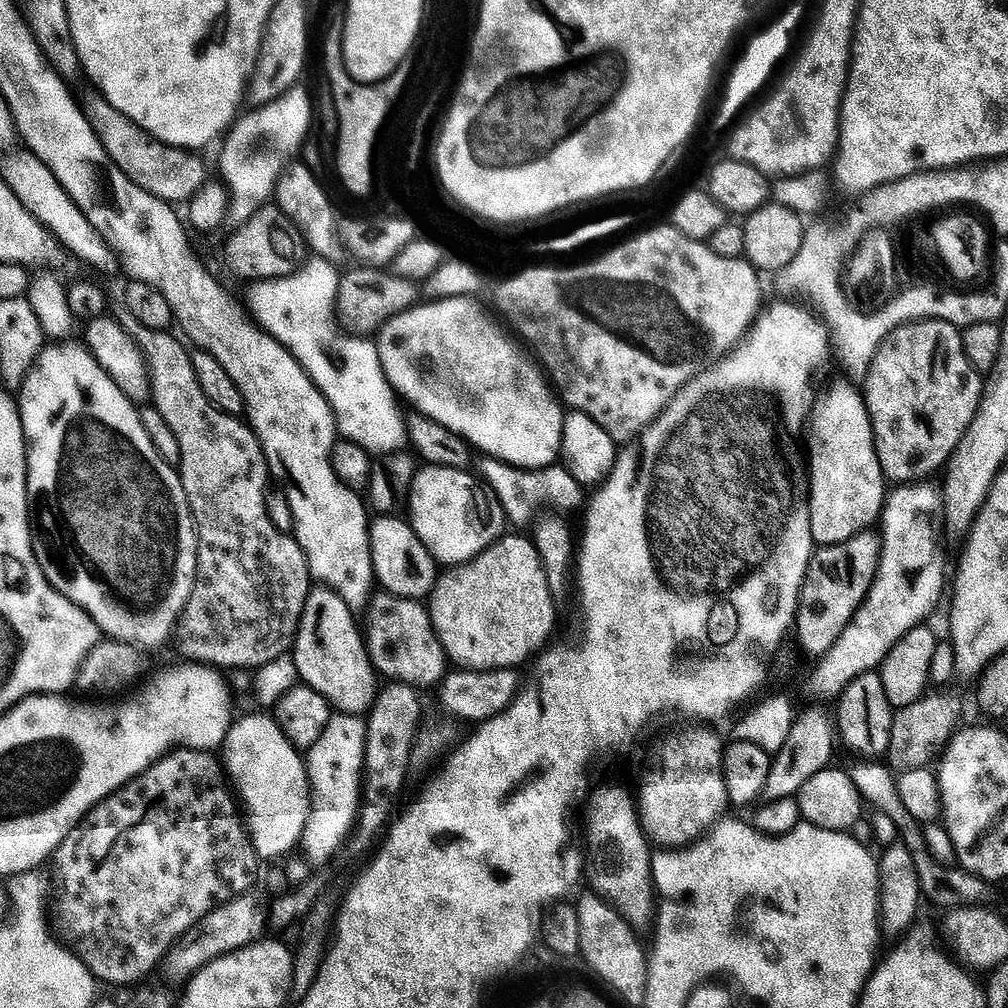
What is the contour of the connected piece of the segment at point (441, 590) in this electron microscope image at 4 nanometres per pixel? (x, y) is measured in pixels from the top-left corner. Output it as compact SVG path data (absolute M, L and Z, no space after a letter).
M506 536L497 539L467 564L449 567L445 571L448 573L437 579L426 604L432 628L444 647L445 656L453 665L464 670L497 672L500 668L516 670L519 664L527 665L530 657L549 643L548 635L556 622L556 604L552 601L554 588L548 582L539 547L524 536Z

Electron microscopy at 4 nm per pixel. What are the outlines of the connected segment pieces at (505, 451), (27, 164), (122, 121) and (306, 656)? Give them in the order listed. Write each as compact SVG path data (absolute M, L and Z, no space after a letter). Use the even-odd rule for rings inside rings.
M455 296L452 299L440 298L432 302L436 304L421 303L419 306L413 306L409 308L407 312L393 317L384 324L378 332L378 337L380 336L380 340L378 339L378 347L380 350L380 361L384 367L384 373L388 376L388 382L401 397L404 395L405 398L413 404L411 407L415 409L415 411L424 416L428 416L442 427L446 427L450 431L455 432L456 435L463 437L473 449L477 450L477 448L481 448L481 450L484 451L483 455L485 457L502 460L506 464L511 464L525 470L535 470L537 468L547 468L555 465L562 452L560 442L562 440L562 434L564 433L565 413L563 411L560 412L561 405L558 403L549 381L542 375L541 369L537 367L531 359L528 361L527 358L492 325L491 318L475 304L476 302L475 299L466 296Z
M20 150L16 154L17 156L5 166L2 178L12 187L18 202L22 202L22 206L26 206L26 210L34 214L34 218L59 242L65 253L72 255L73 252L82 263L89 264L100 272L112 272L116 264L118 268L116 253L104 241L102 234L98 234L98 230L90 226L86 214L82 214L82 210L78 210L70 194L62 190L58 178L54 178L52 171L33 152Z
M99 94L91 95L82 100L82 111L92 123L96 137L107 149L113 164L117 164L139 188L160 200L173 201L175 193L178 197L184 198L184 201L191 201L206 183L205 177L196 177L196 172L192 169L196 164L195 158L192 157L195 155L184 150L173 150L153 140L131 123L127 116L116 112L106 97Z
M313 587L306 598L300 627L296 629L294 659L299 679L325 697L337 713L364 716L378 693L378 673L368 656L362 628L356 625L353 609L331 588Z

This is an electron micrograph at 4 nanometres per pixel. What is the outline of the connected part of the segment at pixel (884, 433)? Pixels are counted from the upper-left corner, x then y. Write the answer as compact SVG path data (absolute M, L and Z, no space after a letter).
M921 318L916 323L902 325L885 338L881 342L881 346L872 360L872 364L868 367L869 374L867 380L862 385L862 395L864 397L864 404L868 408L868 417L872 423L872 433L874 434L874 442L876 443L878 462L882 466L885 477L889 481L897 480L895 482L897 485L903 486L913 482L924 482L932 478L932 475L939 468L941 471L947 465L948 459L954 454L954 450L962 442L962 438L966 434L970 422L974 422L980 401L984 399L985 381L982 379L981 373L970 366L970 362L966 358L966 350L960 341L961 335L961 329L951 325L950 322Z

